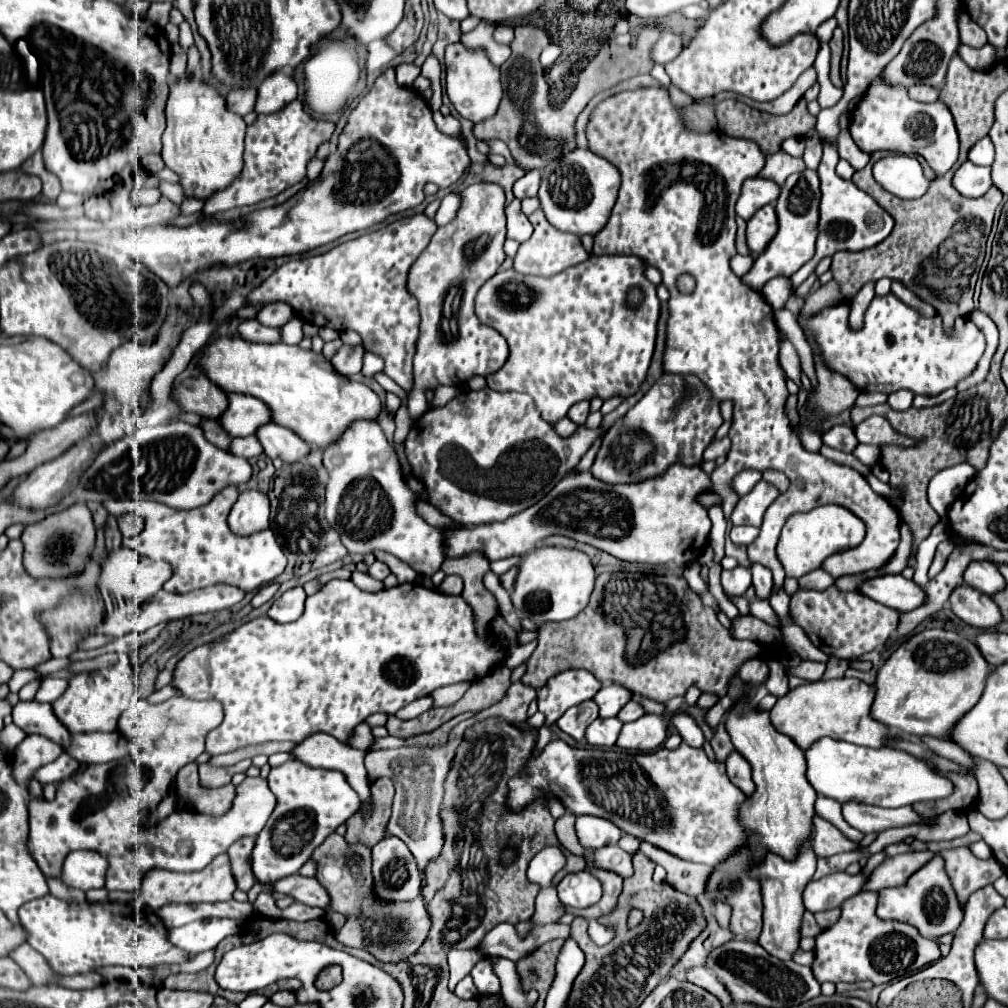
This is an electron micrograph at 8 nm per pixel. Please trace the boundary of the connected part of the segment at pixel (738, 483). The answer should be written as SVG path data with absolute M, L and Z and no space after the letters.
M743 471L733 479L733 487L741 497L749 493L761 479L762 473L759 471Z

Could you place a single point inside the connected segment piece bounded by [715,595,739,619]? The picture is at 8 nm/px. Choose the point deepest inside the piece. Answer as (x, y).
(725, 605)

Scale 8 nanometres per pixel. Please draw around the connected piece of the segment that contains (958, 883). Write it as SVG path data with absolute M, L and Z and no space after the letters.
M969 847L947 849L941 855L945 857L945 869L953 881L953 887L957 889L957 895L961 897L961 903L965 903L977 889L993 885L1005 873L995 857L979 859Z

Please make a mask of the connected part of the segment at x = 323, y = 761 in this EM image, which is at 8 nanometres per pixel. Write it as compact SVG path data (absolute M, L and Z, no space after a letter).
M315 733L297 743L291 755L309 767L341 771L349 779L349 785L359 793L361 801L369 801L369 777L363 767L363 751L343 745L327 733Z

